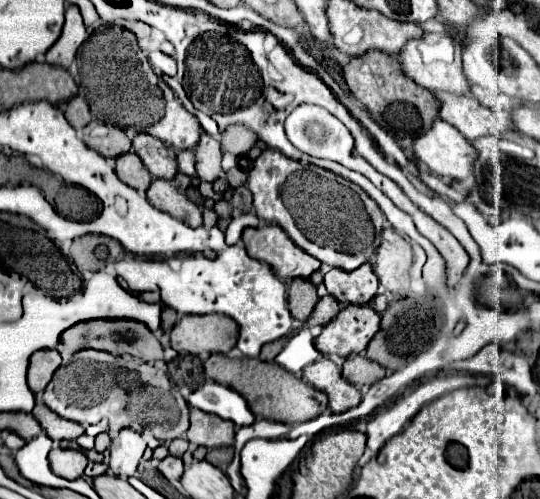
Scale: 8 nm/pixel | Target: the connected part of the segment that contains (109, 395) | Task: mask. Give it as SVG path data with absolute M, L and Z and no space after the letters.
M79 351L73 355L73 361L69 365L61 365L57 369L57 373L53 375L51 383L45 389L43 401L49 409L57 411L61 417L77 421L81 425L95 425L101 419L105 419L109 423L109 429L123 429L123 427L131 427L135 431L143 431L143 429L151 429L153 437L159 439L161 443L169 445L173 439L183 437L187 427L189 427L189 409L187 409L187 401L181 397L179 389L175 385L167 385L167 387L157 387L151 383L143 383L141 379L133 377L133 371L129 371L127 367L117 365L119 357L115 359L115 363L103 363L103 353L101 351Z

